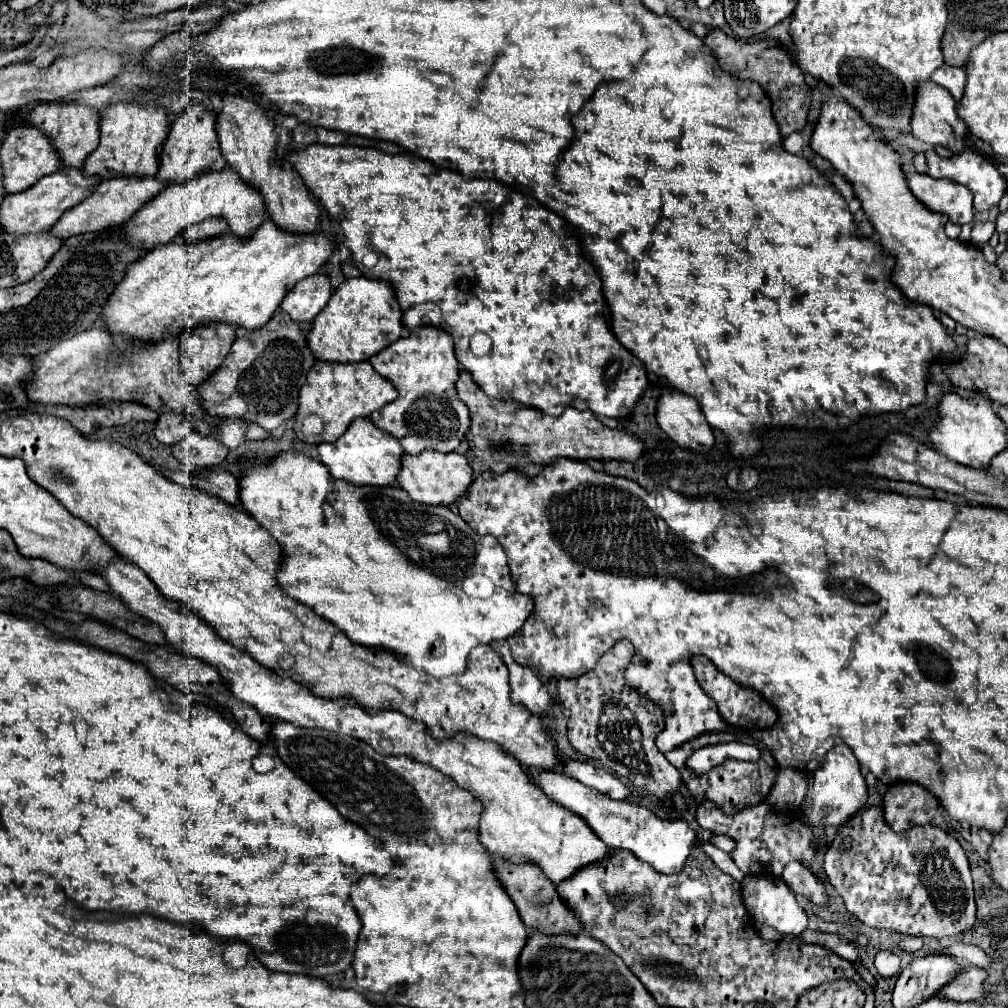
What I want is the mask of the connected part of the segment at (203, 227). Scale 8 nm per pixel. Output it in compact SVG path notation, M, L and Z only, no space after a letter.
M211 216L209 220L203 220L201 224L197 226L191 226L189 230L183 230L181 236L185 238L185 242L189 244L195 244L197 240L203 240L207 236L219 236L223 232L227 232L229 226L227 226L227 220L225 218L219 218L219 216Z

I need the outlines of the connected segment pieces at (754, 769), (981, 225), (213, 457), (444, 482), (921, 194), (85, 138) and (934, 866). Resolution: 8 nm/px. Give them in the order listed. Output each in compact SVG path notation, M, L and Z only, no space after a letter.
M757 744L757 748L761 750L761 758L755 762L725 760L721 766L713 768L711 772L707 772L703 776L697 776L683 766L681 778L683 778L685 786L691 790L691 794L697 798L697 802L709 800L709 802L717 804L717 808L721 808L725 814L737 814L745 806L753 806L753 804L763 802L769 796L769 790L771 790L775 776L779 772L779 764L771 756L771 752L763 744Z
M977 222L977 224L973 224L971 242L973 244L979 244L979 246L985 244L985 242L989 242L993 230L995 230L995 224L993 222Z
M189 432L189 436L185 436L171 450L173 456L189 468L215 468L229 454L225 444L221 444L217 436L201 436L199 432Z
M425 450L417 456L405 454L401 458L401 472L397 474L397 484L417 502L423 504L445 504L451 506L457 498L461 498L467 486L473 482L473 470L465 456L457 452L437 452Z
M907 172L907 186L913 196L933 212L947 214L955 224L967 224L973 220L973 196L953 180L933 180L927 174Z
M37 102L31 110L31 124L41 128L55 144L65 166L81 168L89 152L99 144L99 112L81 102Z
M867 808L839 828L825 854L825 874L831 886L841 894L847 910L865 926L895 930L907 936L959 936L975 924L975 898L969 860L961 844L939 826L923 824L909 832L893 832L885 824L883 810Z

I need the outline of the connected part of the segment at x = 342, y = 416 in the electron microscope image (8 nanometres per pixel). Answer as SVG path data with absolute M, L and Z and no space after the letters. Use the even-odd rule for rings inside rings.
M317 360L313 368L309 370L307 382L299 392L299 412L295 416L297 422L297 434L301 440L307 442L325 442L325 440L337 440L349 426L349 422L357 416L369 416L371 412L383 408L385 404L393 402L397 398L397 390L389 380L385 380L379 372L373 370L369 362L361 364L333 364L325 360ZM307 416L319 416L323 420L323 432L321 434L303 434L301 422Z

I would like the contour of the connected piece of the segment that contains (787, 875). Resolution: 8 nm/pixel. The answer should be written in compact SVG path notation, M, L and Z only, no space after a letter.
M795 860L789 862L781 874L781 878L789 884L789 888L795 894L801 894L809 900L813 900L815 904L823 906L827 902L827 894L823 888L823 882L817 880L803 864L797 864Z

